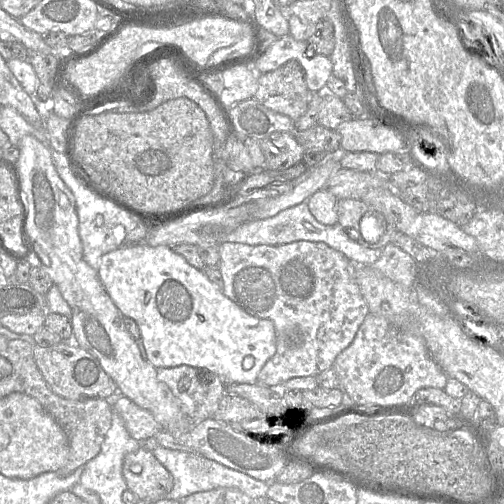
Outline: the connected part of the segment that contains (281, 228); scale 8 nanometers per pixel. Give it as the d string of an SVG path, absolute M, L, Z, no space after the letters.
M307 201L281 211L271 218L246 223L225 237L225 242L241 243L251 246L277 246L296 241L322 242L332 249L342 253L355 266L371 266L382 254L382 249L365 248L353 241L348 236L345 229L339 224L326 226L319 223L310 213Z

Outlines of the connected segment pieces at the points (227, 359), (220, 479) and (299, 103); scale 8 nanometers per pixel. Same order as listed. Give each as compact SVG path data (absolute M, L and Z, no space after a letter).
M144 243L122 246L101 257L98 277L122 315L133 319L141 333L148 362L155 368L188 365L206 369L225 383L257 383L265 363L276 352L273 322L253 317L228 299L203 271L191 266L169 246L151 247Z
M159 446L153 454L173 476L173 488L166 496L167 499L183 501L184 498L193 493L216 488L235 488L244 493L249 499L266 497L269 487L267 482L257 480L247 474L230 469L213 460L209 460L193 453L168 449L163 446Z
M289 61L273 71L258 74L254 98L268 109L296 120L305 113L310 100L302 66Z

